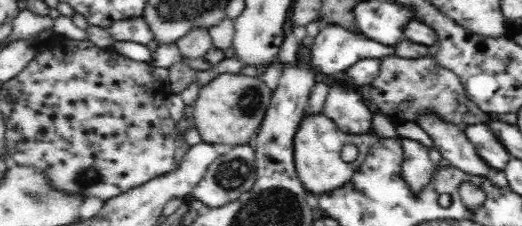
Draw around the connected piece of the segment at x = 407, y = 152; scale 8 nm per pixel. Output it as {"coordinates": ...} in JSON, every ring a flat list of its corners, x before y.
{"coordinates":[[402,137,399,140,404,157,400,163,401,177,413,193,419,193,429,185,437,165,421,142]]}

